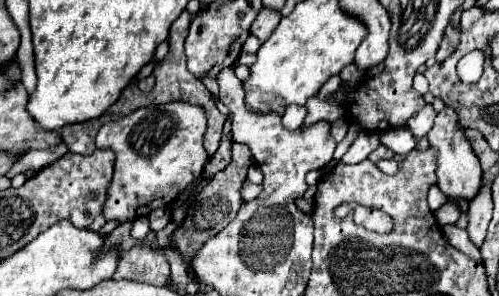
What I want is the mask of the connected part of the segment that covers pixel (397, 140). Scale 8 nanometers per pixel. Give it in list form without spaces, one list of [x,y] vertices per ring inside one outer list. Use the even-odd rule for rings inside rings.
[[[405,126],[389,128],[389,130],[381,132],[379,142],[399,156],[407,156],[411,152],[411,148],[415,148],[415,138],[409,132],[409,128],[405,128]]]

